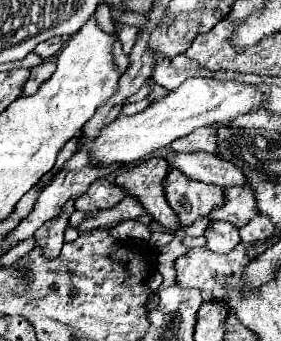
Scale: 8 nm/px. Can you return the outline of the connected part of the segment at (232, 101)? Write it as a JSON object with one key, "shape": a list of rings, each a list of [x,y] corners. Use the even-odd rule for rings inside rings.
{"shape":[[[194,76],[186,80],[178,90],[170,92],[162,100],[150,104],[144,112],[126,116],[120,114],[114,124],[102,128],[100,136],[92,144],[92,160],[106,166],[110,162],[134,164],[150,158],[156,150],[168,148],[172,140],[190,134],[202,126],[214,126],[234,120],[242,112],[252,112],[254,108],[264,108],[264,96],[256,86],[240,80],[218,80]]]}

